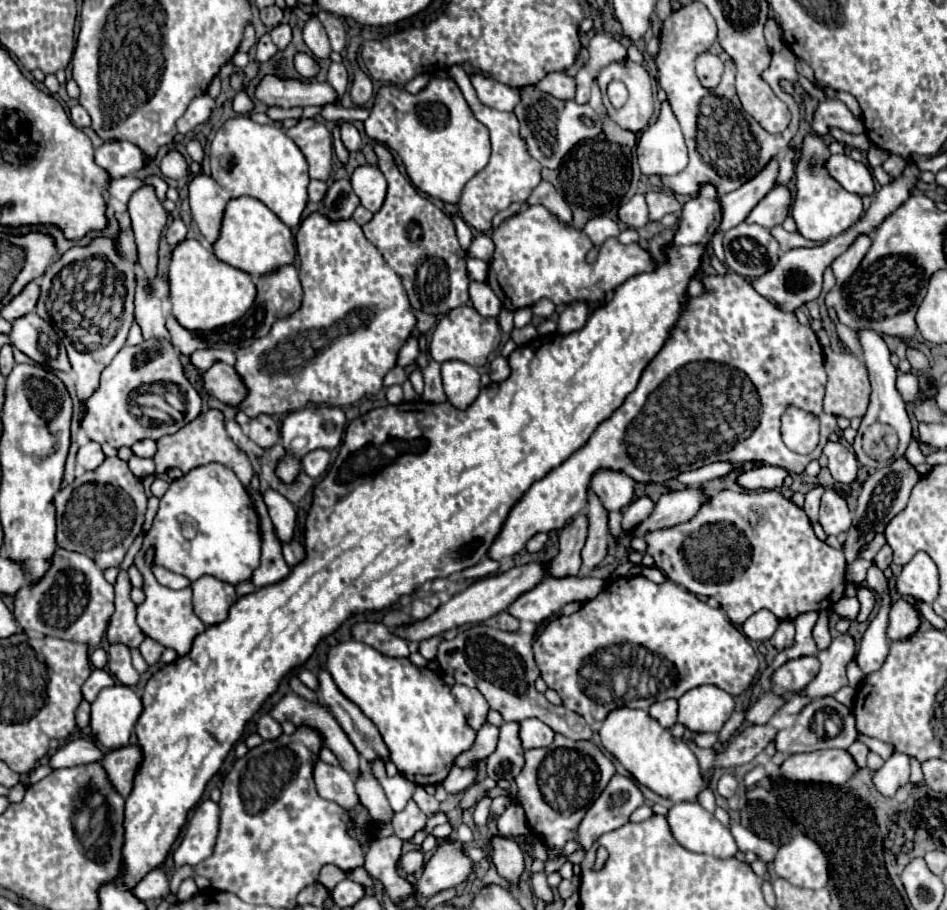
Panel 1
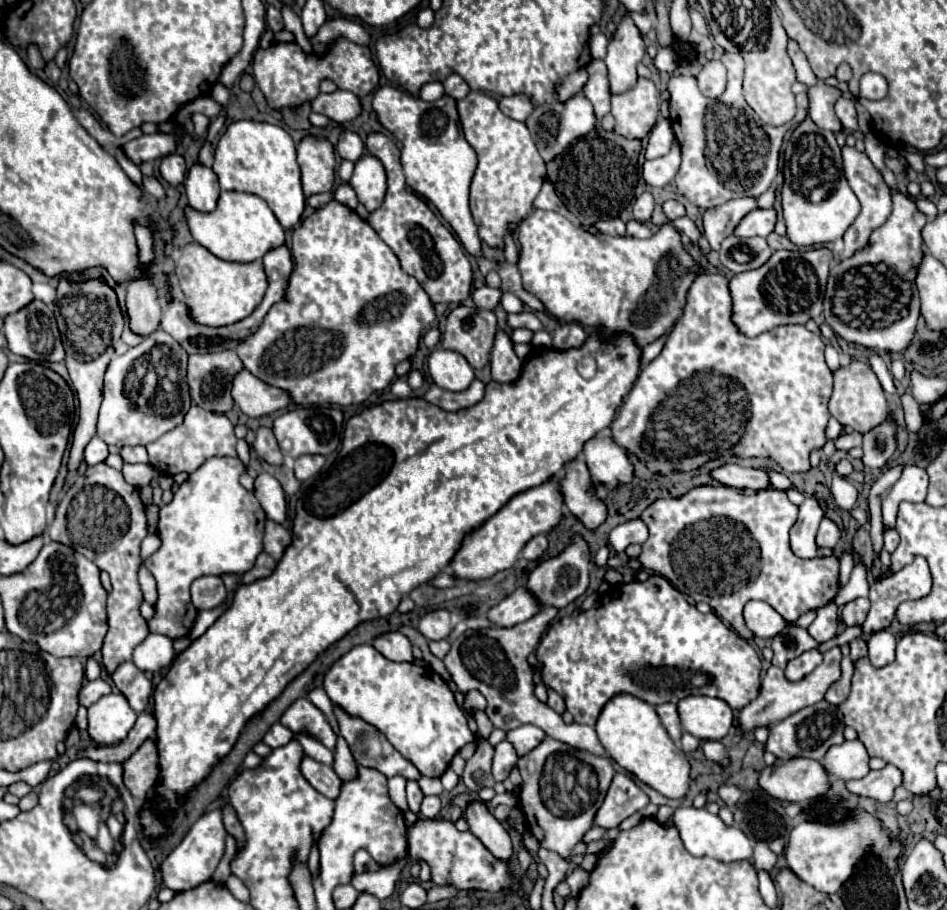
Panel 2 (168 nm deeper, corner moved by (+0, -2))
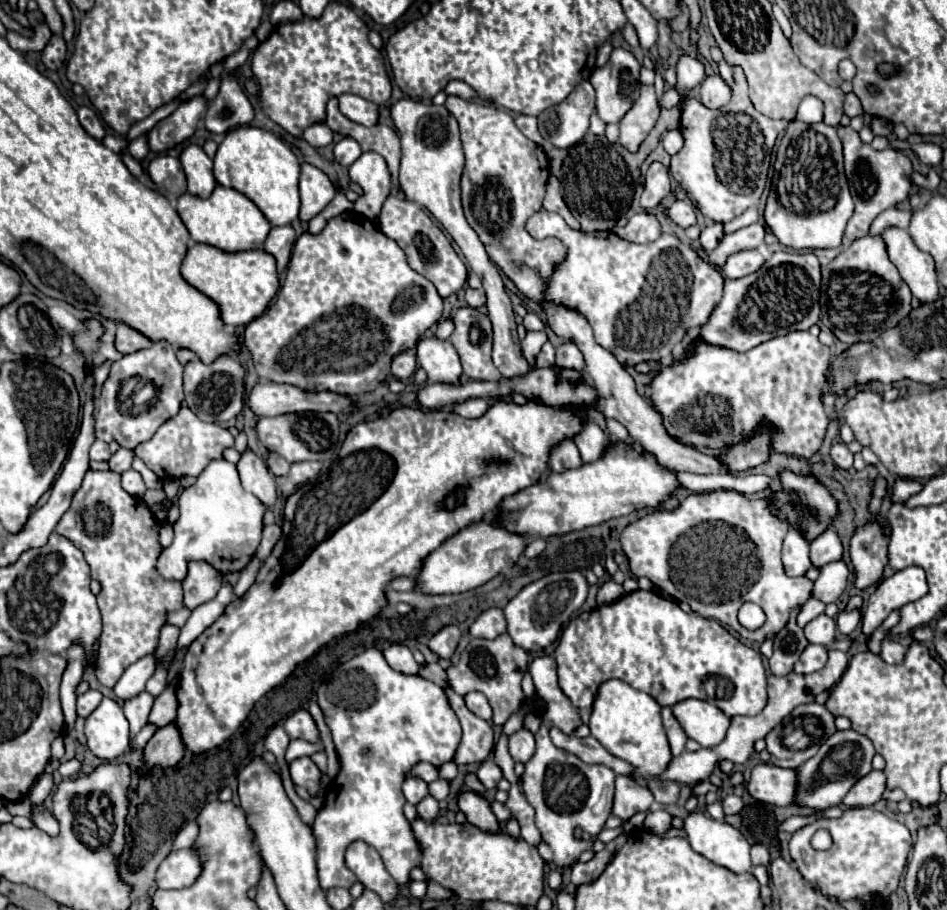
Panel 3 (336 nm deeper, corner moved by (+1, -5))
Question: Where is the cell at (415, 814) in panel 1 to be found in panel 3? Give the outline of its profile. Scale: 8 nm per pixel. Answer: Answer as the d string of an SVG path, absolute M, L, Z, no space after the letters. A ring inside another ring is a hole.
M406 778L402 792L410 804L418 804L424 796L428 796L428 784L420 778Z

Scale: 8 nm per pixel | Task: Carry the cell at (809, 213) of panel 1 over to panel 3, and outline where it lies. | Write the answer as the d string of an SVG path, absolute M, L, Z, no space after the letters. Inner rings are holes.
M792 120L776 152L772 188L764 210L766 224L788 248L838 248L852 214L854 202L844 176L842 144L836 128L824 122L804 124Z

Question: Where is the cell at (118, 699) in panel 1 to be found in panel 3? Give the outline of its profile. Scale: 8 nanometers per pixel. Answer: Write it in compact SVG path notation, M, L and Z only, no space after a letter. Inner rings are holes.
M102 698L98 708L86 718L84 734L88 748L100 760L116 760L128 750L130 726L122 712L122 706L112 698Z

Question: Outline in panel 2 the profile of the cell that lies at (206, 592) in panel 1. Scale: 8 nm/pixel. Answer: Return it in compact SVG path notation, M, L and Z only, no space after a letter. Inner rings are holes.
M213 575L197 577L191 585L191 599L199 611L221 605L225 601L225 595L227 595L227 589L221 577L213 577Z

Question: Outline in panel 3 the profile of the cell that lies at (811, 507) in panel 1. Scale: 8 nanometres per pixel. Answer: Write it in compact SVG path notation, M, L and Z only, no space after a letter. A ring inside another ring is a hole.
M790 526L784 548L782 548L782 562L788 576L802 576L812 566L810 562L810 540L798 530L798 526Z

